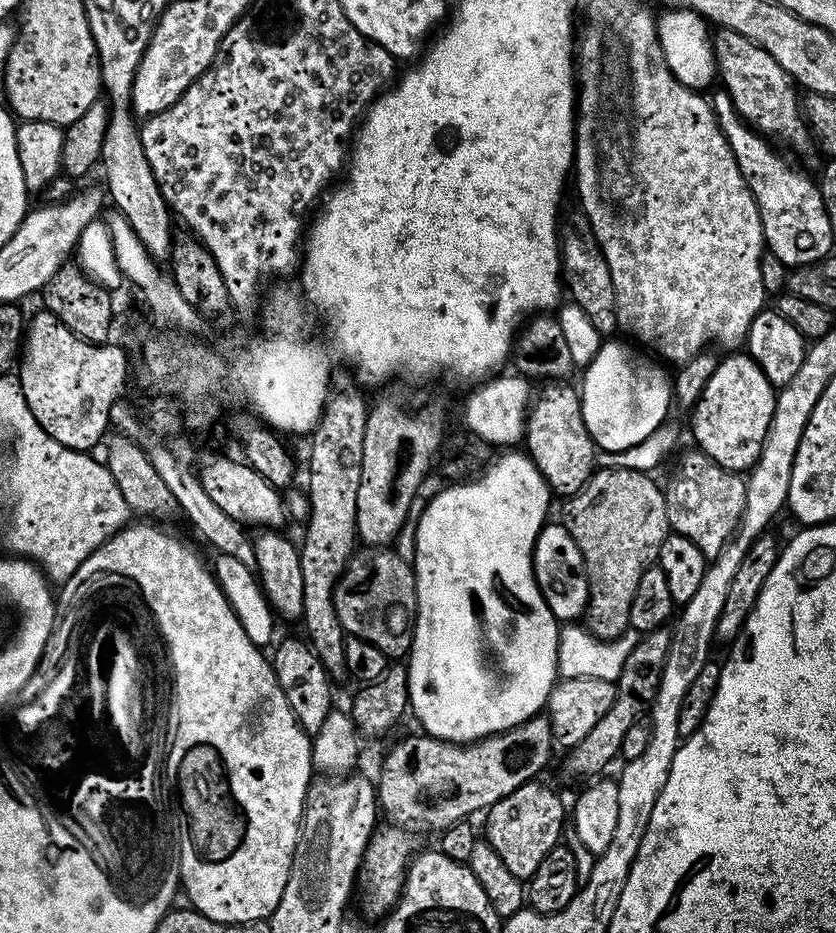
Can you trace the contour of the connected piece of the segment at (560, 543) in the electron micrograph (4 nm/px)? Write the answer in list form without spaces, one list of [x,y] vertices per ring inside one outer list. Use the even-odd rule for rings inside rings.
[[[545,523],[544,529],[538,534],[536,545],[534,546],[534,554],[532,555],[532,565],[536,571],[536,581],[540,587],[542,598],[546,598],[546,606],[550,606],[550,610],[556,615],[557,621],[576,622],[583,617],[584,611],[588,608],[588,575],[586,574],[586,566],[582,562],[582,554],[578,550],[578,546],[574,546],[574,538],[570,538],[570,534],[565,530],[563,523],[552,523]]]

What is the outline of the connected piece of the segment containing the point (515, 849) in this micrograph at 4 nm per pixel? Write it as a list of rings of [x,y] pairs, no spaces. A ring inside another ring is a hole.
[[[536,778],[526,781],[522,786],[518,786],[518,790],[506,794],[506,798],[494,802],[494,806],[487,809],[486,812],[488,821],[484,824],[485,833],[483,833],[486,841],[505,864],[508,874],[513,875],[521,882],[532,879],[532,875],[538,870],[542,858],[546,858],[546,854],[550,854],[550,850],[554,850],[554,846],[561,843],[563,836],[560,835],[564,832],[564,824],[566,828],[566,808],[564,812],[563,798],[550,785],[539,784],[540,782]]]

